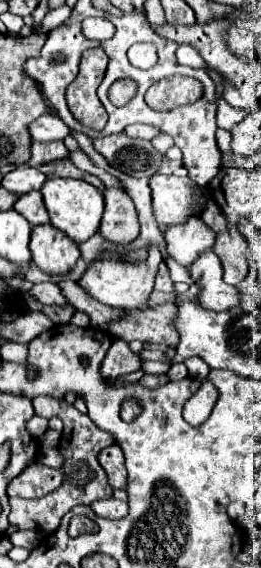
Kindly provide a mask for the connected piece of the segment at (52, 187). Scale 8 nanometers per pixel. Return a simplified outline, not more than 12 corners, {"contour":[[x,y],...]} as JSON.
{"contour":[[49,179],[51,225],[83,243],[99,231],[103,195],[77,179]]}

